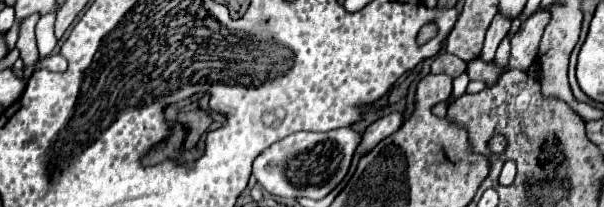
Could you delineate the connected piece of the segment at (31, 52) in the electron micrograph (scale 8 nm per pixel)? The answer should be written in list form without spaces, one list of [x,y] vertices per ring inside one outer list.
[[[29,16],[25,20],[25,24],[21,26],[21,32],[19,32],[19,40],[17,40],[17,50],[21,54],[21,60],[23,60],[23,82],[27,82],[33,74],[33,68],[39,60],[39,52],[37,52],[37,42],[35,42],[35,24],[37,24],[39,16]]]

